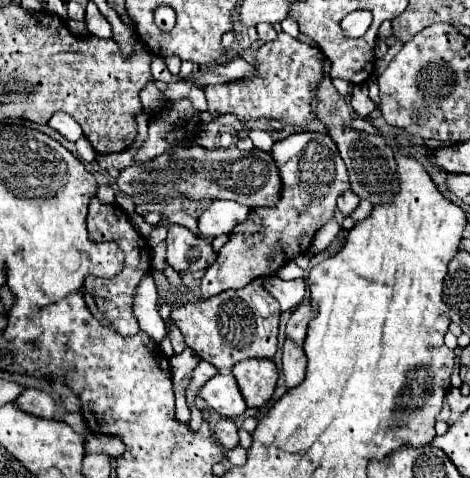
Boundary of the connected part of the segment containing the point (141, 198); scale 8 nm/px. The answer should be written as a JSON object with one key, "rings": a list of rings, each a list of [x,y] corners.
{"rings":[[[182,142],[148,164],[122,168],[116,184],[136,202],[152,202],[162,196],[186,194],[192,200],[234,200],[248,208],[256,208],[278,204],[282,194],[282,178],[270,152],[258,148],[244,152],[236,146],[206,150],[196,142]]]}

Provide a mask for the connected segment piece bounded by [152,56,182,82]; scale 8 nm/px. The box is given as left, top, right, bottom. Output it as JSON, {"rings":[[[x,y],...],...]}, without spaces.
{"rings":[[[156,56],[154,62],[152,62],[152,76],[154,76],[154,80],[162,80],[162,82],[178,82],[178,80],[182,80],[180,76],[172,76],[172,74],[168,72],[164,60],[158,58],[158,56]]]}

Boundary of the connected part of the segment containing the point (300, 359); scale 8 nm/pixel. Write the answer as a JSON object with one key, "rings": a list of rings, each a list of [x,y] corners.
{"rings":[[[292,340],[284,342],[282,348],[282,372],[284,372],[284,380],[286,380],[286,388],[292,390],[296,386],[300,386],[304,382],[304,374],[306,374],[306,354],[302,348],[294,346]]]}

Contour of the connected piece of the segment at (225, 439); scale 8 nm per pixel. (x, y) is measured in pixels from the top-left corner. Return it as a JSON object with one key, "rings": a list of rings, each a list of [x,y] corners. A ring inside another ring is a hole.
{"rings":[[[226,418],[220,420],[220,422],[214,426],[212,434],[214,434],[216,442],[218,442],[222,448],[226,448],[226,450],[238,446],[238,428],[236,428],[236,424],[234,424],[232,420],[226,420]]]}

